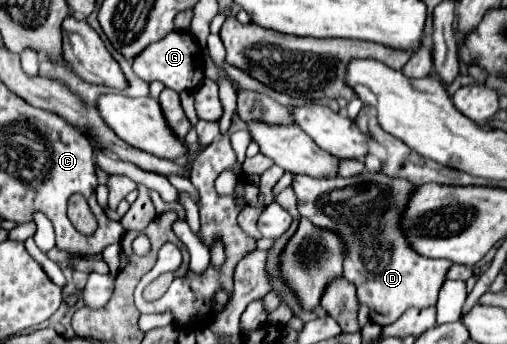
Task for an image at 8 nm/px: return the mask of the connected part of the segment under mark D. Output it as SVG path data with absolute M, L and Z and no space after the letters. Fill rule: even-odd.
M363 172L353 178L319 180L311 176L295 176L291 188L297 196L299 214L315 226L335 228L347 236L347 268L345 278L355 284L357 298L369 308L375 324L387 326L399 320L409 308L429 308L437 302L439 288L451 266L449 260L423 258L403 244L399 232L399 212L407 202L407 192L415 188L407 180L393 180L385 174Z

